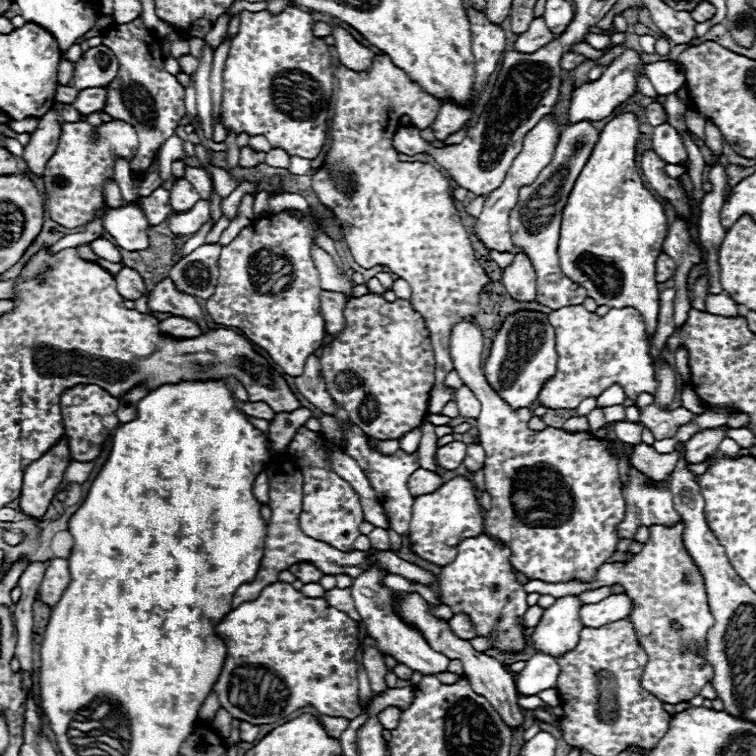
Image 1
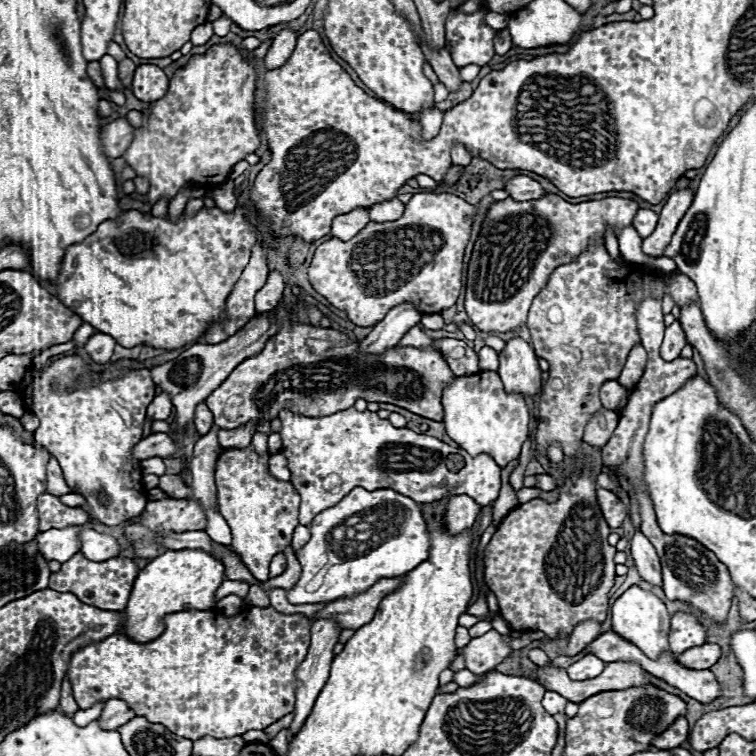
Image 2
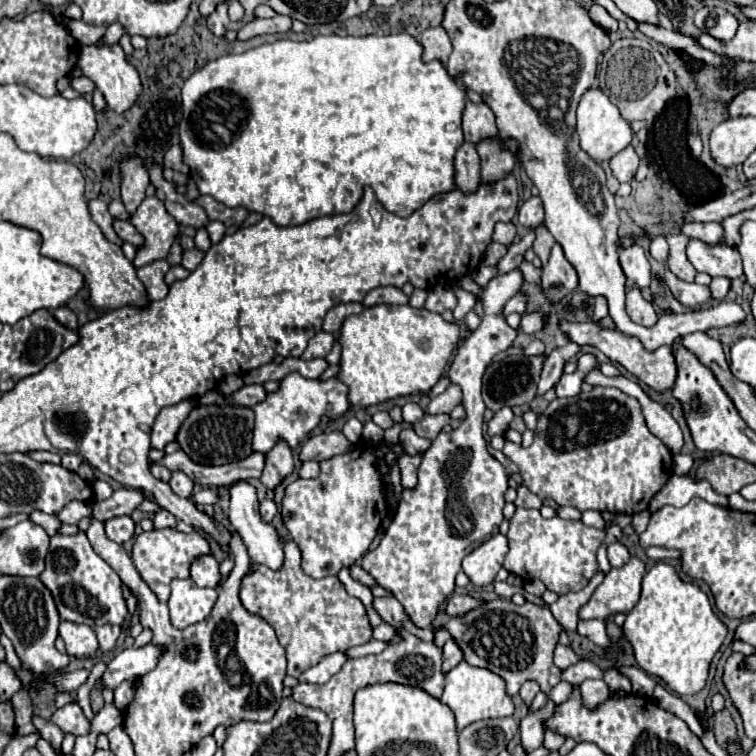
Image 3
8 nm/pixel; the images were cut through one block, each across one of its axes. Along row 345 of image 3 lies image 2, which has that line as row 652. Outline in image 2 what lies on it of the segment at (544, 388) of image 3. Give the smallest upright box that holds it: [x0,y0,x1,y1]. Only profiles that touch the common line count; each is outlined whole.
[566,620,600,656]

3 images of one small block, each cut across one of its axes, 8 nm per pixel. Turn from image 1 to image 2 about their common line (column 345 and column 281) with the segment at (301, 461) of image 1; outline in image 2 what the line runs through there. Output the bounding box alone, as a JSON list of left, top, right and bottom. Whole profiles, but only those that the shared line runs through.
[216,446,300,582]

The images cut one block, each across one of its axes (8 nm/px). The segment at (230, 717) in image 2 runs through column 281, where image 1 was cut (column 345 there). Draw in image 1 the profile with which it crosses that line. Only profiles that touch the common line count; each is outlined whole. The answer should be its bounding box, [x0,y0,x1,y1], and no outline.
[214,582,360,724]

